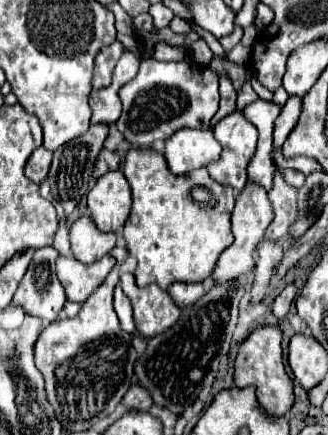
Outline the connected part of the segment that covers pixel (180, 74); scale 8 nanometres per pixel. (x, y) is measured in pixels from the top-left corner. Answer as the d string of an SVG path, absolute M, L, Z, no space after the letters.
M149 59L141 63L137 77L121 87L119 97L123 103L123 113L115 123L117 129L131 145L149 147L157 139L169 139L183 127L209 129L211 117L219 109L219 77L209 65L201 67L195 61L191 63L191 59Z

